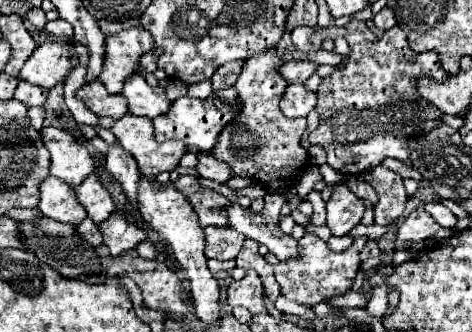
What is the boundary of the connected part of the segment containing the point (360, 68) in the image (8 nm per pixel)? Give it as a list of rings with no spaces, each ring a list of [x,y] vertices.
[[[352,20],[348,26],[346,38],[352,54],[344,70],[332,72],[328,78],[322,78],[318,86],[318,104],[316,110],[320,114],[320,126],[310,132],[308,140],[310,144],[318,144],[326,150],[328,154],[328,164],[346,176],[356,176],[362,174],[374,166],[378,166],[384,158],[396,158],[404,164],[410,164],[410,148],[408,140],[412,136],[422,136],[424,132],[434,130],[434,126],[442,126],[442,112],[436,106],[430,106],[428,100],[424,100],[418,90],[416,90],[416,80],[426,76],[438,82],[444,82],[448,74],[442,70],[440,58],[436,52],[424,52],[416,54],[410,52],[406,34],[396,26],[392,30],[386,30],[380,38],[370,32],[370,28],[362,20]]]

